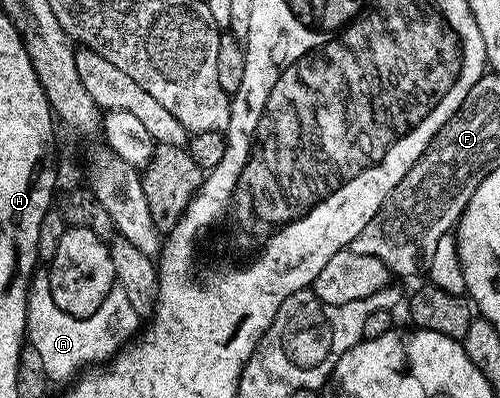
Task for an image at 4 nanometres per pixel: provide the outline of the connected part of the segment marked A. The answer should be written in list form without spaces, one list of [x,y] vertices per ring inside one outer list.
[[[43,266],[36,267],[29,281],[26,310],[27,342],[35,348],[39,360],[42,361],[46,379],[67,380],[81,366],[103,362],[113,354],[118,355],[129,344],[127,342],[131,336],[138,333],[141,317],[132,307],[125,288],[118,282],[114,283],[108,296],[91,317],[79,319],[58,308],[50,294],[49,284],[48,269]]]

